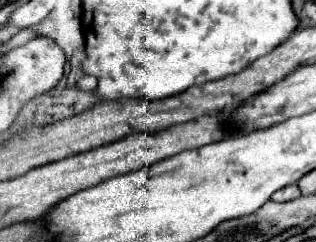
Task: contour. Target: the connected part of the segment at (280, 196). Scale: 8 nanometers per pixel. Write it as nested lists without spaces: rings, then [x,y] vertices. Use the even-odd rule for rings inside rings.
[[[288,185],[288,187],[284,187],[284,189],[280,189],[280,191],[276,191],[276,193],[272,195],[272,199],[278,201],[278,203],[292,201],[292,199],[296,199],[296,197],[300,197],[300,189],[298,189],[298,185]]]

